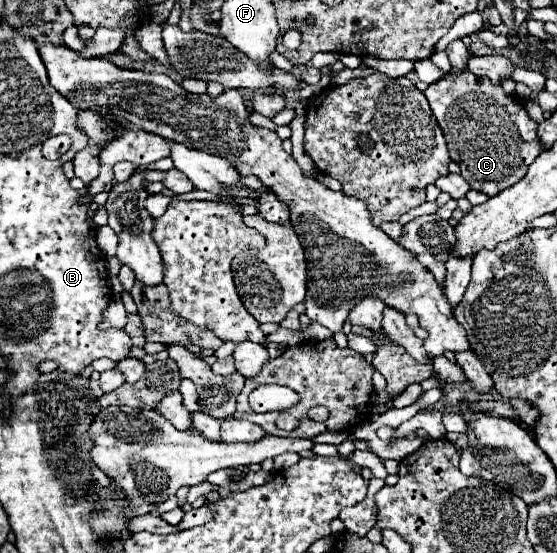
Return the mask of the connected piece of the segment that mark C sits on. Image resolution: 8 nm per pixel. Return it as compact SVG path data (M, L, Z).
M447 72L423 92L445 134L449 156L459 164L461 176L475 190L493 196L521 180L529 164L541 154L537 124L527 116L523 104L505 96L503 88L475 74Z

